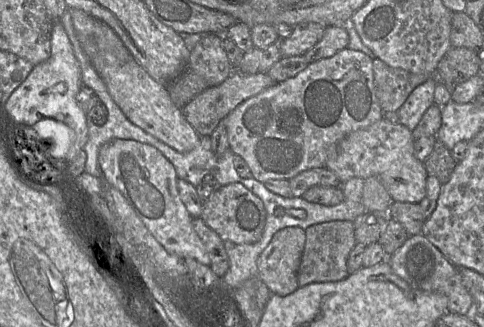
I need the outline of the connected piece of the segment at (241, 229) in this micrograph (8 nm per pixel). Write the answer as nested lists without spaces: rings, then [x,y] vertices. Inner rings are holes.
[[[240,183],[217,188],[203,202],[200,218],[214,230],[224,242],[251,244],[258,241],[263,233],[266,212],[262,201]]]

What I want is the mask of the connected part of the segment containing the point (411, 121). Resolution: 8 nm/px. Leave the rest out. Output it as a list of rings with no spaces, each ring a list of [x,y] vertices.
[[[432,77],[417,86],[410,93],[406,101],[396,112],[399,118],[399,124],[404,125],[410,131],[414,130],[425,111],[435,104],[434,90],[437,82],[437,78]]]

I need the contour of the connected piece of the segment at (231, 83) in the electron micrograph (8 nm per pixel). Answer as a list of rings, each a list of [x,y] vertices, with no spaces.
[[[235,71],[220,85],[207,88],[195,96],[181,111],[186,121],[200,136],[210,137],[219,122],[228,116],[238,105],[274,84],[275,82],[267,74],[245,75]]]

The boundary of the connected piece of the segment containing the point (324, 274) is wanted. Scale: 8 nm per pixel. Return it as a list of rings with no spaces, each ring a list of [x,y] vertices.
[[[331,221],[309,226],[305,229],[306,241],[298,269],[299,287],[311,283],[336,282],[345,279],[348,256],[356,245],[352,221]]]

